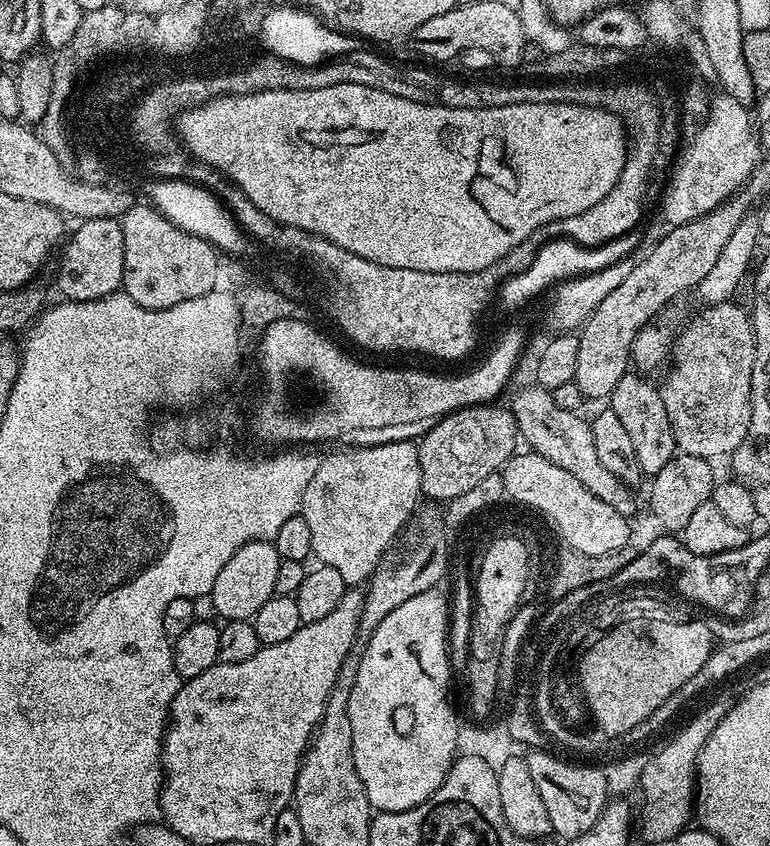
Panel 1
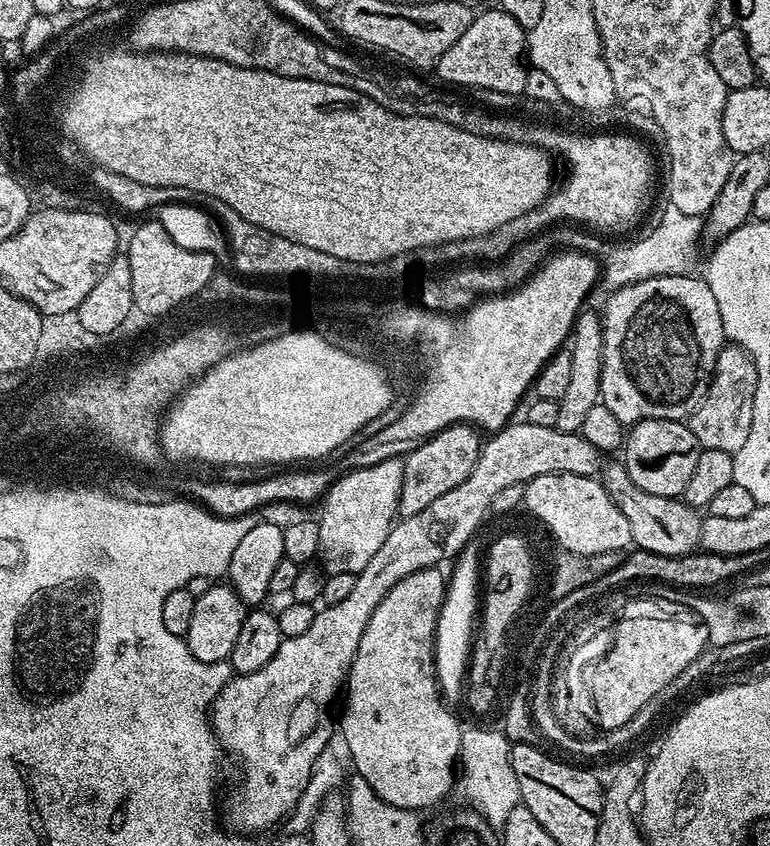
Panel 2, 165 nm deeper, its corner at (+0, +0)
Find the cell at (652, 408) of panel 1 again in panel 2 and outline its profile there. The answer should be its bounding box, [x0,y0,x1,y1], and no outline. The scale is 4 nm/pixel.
[622,420,700,497]

